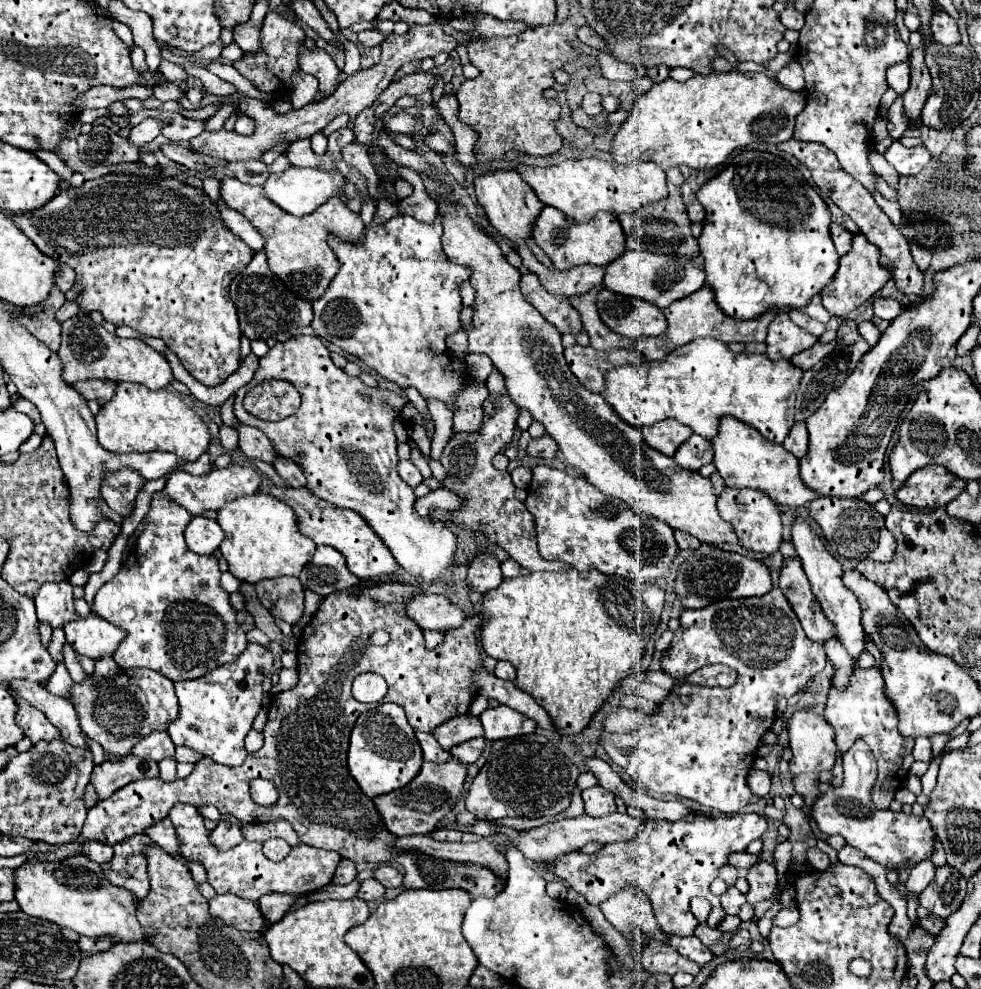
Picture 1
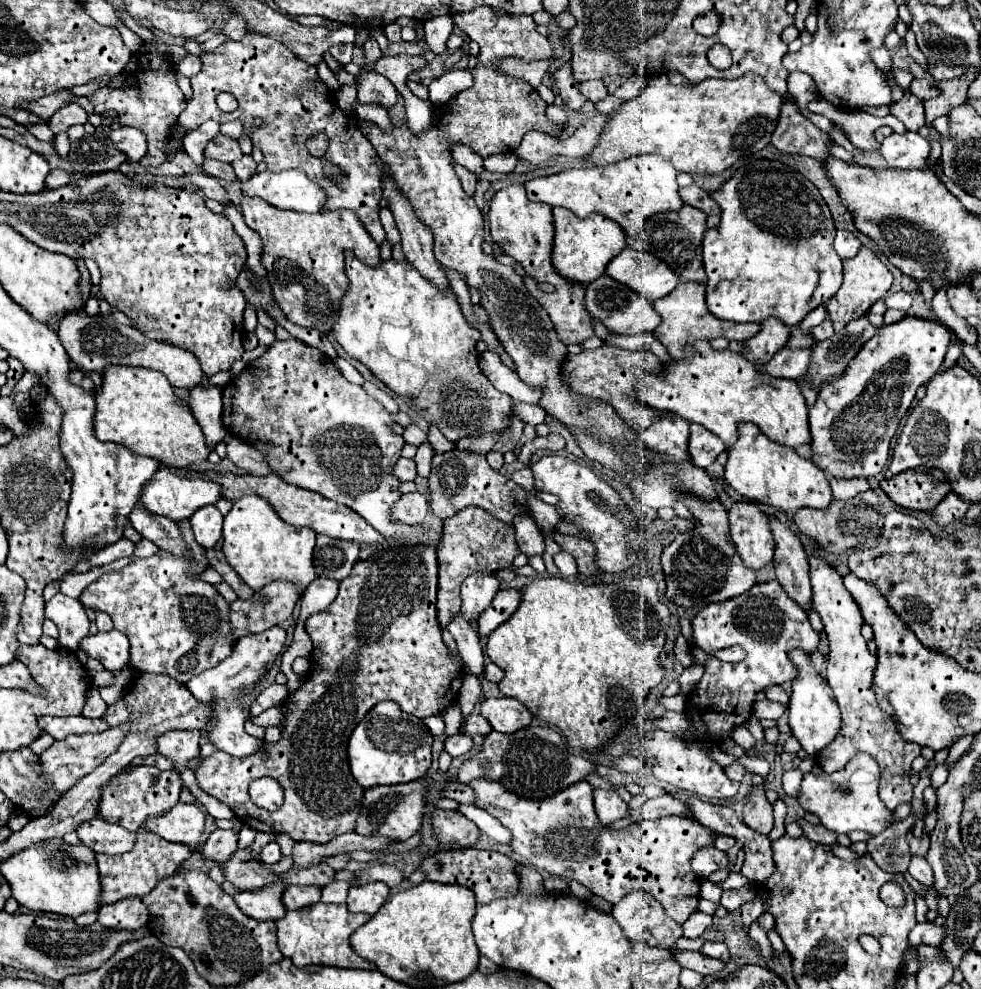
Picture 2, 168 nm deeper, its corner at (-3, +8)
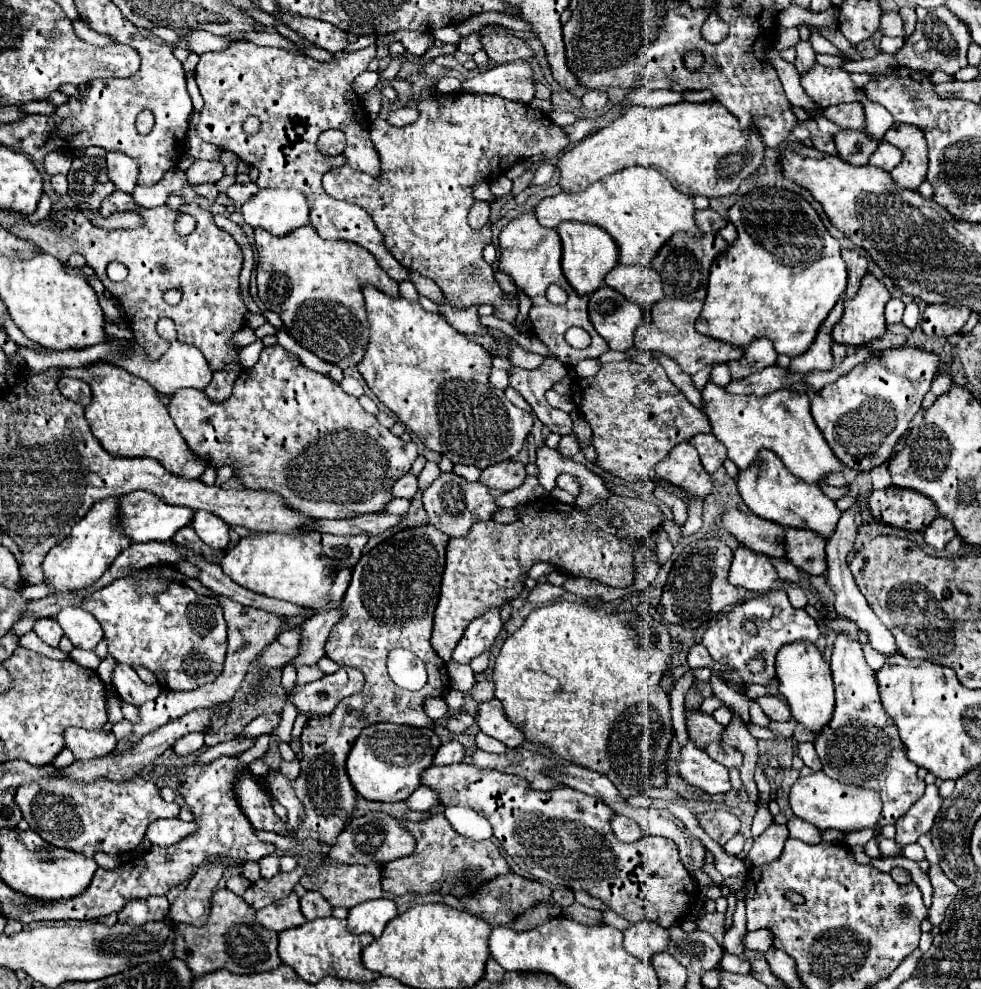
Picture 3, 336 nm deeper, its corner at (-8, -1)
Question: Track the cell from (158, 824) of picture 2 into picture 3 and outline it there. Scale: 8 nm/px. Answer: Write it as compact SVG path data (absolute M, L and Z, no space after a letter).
M160 818L148 826L146 838L150 840L150 844L156 846L172 846L180 842L184 836L192 836L196 830L198 830L196 820L184 822L180 818Z

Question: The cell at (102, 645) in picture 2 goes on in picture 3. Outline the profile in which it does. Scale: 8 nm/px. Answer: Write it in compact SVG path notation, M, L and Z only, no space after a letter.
M116 664L114 666L114 672L112 672L112 686L116 688L118 696L128 702L128 704L134 704L136 708L140 708L144 702L148 700L154 700L158 694L160 694L160 686L154 684L154 686L146 686L136 670L128 664Z

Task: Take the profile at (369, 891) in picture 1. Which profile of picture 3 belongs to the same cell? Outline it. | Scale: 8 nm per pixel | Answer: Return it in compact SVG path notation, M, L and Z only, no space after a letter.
M376 898L362 904L356 904L350 908L348 914L348 930L354 934L370 932L374 938L378 938L384 930L384 926L396 916L396 904L390 898Z

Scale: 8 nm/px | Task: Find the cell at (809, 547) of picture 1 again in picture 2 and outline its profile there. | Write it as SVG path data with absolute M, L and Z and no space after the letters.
M811 557L811 585L813 585L813 607L819 611L825 633L829 639L829 659L827 659L827 683L831 685L837 705L841 709L841 719L843 727L839 729L839 735L819 751L817 761L819 767L825 773L835 773L845 767L847 763L847 753L869 753L877 761L881 769L881 785L879 785L879 797L885 803L887 809L895 809L901 803L909 803L913 795L913 785L909 783L911 775L911 761L919 757L921 747L915 743L907 743L899 731L895 721L877 705L875 691L873 691L873 669L877 665L877 657L869 653L865 639L861 637L861 625L863 617L853 601L853 597L847 593L843 587L843 579L839 573L825 563L823 559Z

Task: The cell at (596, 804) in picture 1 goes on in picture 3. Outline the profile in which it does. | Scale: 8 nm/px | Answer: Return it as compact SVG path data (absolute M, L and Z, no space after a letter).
M620 814L612 816L610 826L612 826L612 832L616 834L616 838L620 838L624 842L636 842L644 836L644 830L640 830L640 826L634 820L620 816Z

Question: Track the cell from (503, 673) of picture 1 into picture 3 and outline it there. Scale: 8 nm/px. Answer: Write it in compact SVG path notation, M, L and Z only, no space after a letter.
M480 680L474 688L472 688L472 696L478 702L486 702L494 698L494 682L492 680Z

